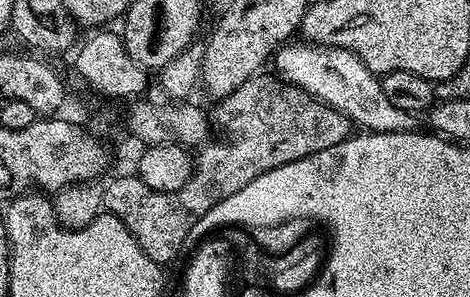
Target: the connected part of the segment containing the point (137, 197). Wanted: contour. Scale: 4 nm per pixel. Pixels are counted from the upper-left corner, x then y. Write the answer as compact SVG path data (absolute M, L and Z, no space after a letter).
M257 74L242 82L238 90L226 94L222 99L215 101L216 116L214 112L214 124L220 127L220 132L224 137L221 140L215 138L199 145L194 156L192 166L192 177L182 186L173 192L159 192L150 190L146 182L142 182L139 176L129 174L129 176L116 176L112 181L104 184L104 206L111 215L116 216L128 229L130 234L146 250L148 257L155 264L167 266L172 259L179 257L184 250L186 234L194 232L194 222L206 214L218 202L230 198L230 194L238 194L246 182L254 182L262 174L274 170L283 164L298 162L310 154L318 154L322 150L330 150L330 146L338 146L338 142L348 139L350 135L350 121L338 110L334 110L328 105L323 105L316 110L316 116L312 112L314 97L306 90L302 90L293 84L287 84L281 80L279 75L264 76Z

